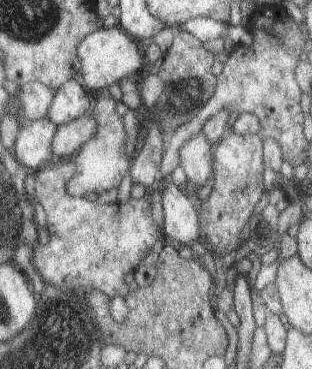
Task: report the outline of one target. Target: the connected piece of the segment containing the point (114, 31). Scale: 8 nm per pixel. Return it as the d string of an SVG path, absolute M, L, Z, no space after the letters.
M119 25L111 29L97 29L83 37L83 41L77 45L77 57L81 63L81 77L85 87L97 93L105 93L107 87L113 83L121 83L123 79L135 77L137 69L141 69L141 49L135 47L135 39L127 35Z

